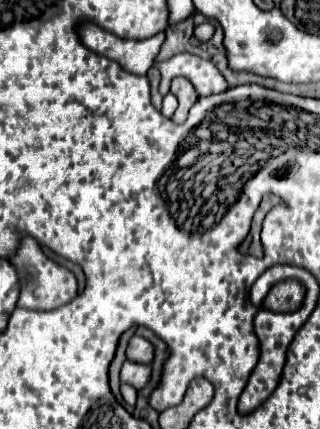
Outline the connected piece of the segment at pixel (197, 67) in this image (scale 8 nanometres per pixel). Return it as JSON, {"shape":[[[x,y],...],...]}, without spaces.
{"shape":[[[176,54],[174,58],[158,64],[161,72],[159,92],[162,96],[167,94],[167,85],[170,85],[170,80],[176,76],[188,78],[192,82],[194,90],[198,92],[198,96],[218,94],[228,88],[226,80],[218,72],[218,68],[214,68],[214,64],[210,64],[208,60],[202,60],[194,54]]]}

